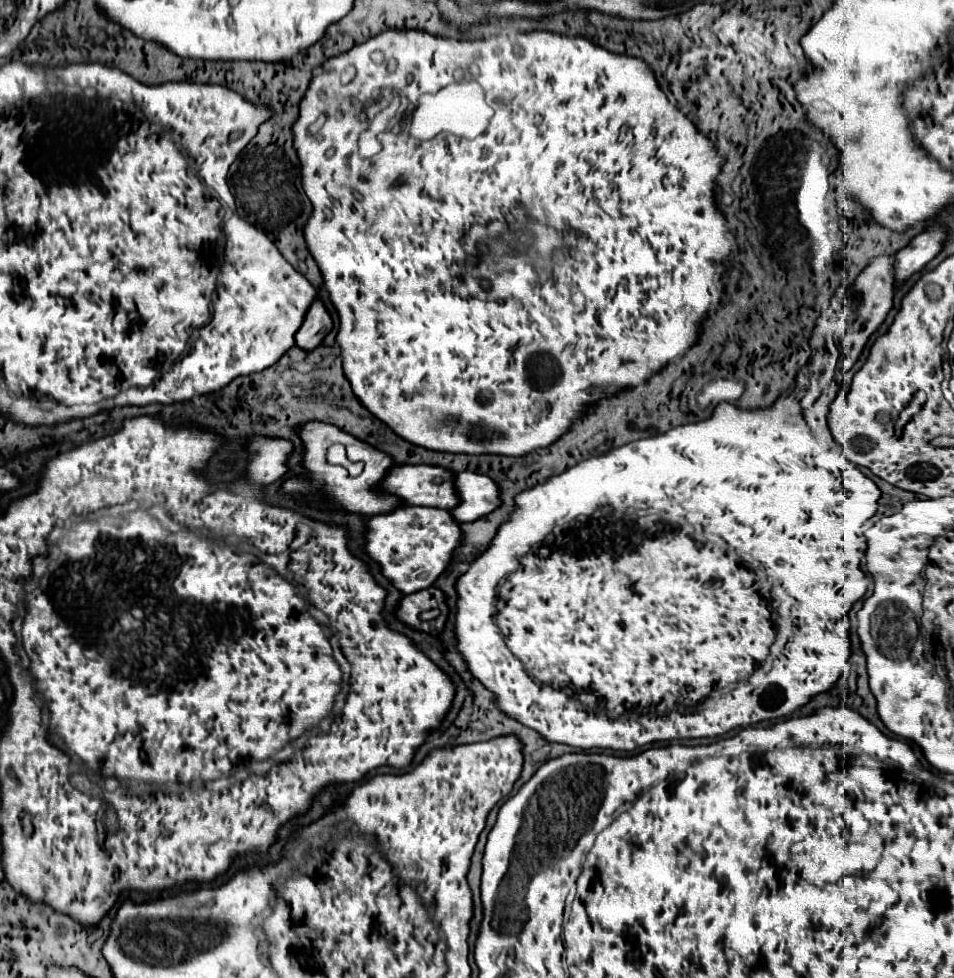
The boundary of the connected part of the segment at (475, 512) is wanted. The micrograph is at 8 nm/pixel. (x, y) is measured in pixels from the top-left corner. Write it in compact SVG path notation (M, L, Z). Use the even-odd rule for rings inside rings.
M463 471L455 473L453 487L459 497L459 505L449 509L451 517L459 523L475 521L495 507L499 507L499 495L495 495L495 483L487 479L487 475Z

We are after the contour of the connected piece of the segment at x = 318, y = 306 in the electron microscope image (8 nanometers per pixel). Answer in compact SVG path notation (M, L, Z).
M315 299L315 303L311 305L311 309L305 315L303 325L299 327L297 335L295 335L295 345L303 347L305 351L313 351L315 347L321 345L323 337L331 331L331 317L325 309L325 305Z

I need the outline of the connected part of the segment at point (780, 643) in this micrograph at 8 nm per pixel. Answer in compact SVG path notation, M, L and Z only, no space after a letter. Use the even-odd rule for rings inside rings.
M785 391L771 407L765 407L765 409L739 409L739 407L735 407L733 403L719 403L709 419L703 419L703 421L699 421L699 423L679 425L679 427L673 427L673 429L669 429L667 433L661 433L661 435L657 435L657 437L639 439L639 441L633 441L633 443L629 443L629 445L611 449L607 455L591 457L591 459L587 459L587 461L581 461L581 463L577 463L575 467L567 467L563 473L545 479L545 483L539 483L539 485L535 485L535 487L531 487L531 489L521 491L521 493L515 497L515 505L513 505L513 511L511 511L511 515L509 515L509 519L499 525L499 529L497 529L495 537L491 539L489 547L487 547L477 559L473 559L473 561L469 563L469 569L455 581L455 591L457 591L457 601L455 601L455 605L457 605L457 611L455 611L455 639L457 639L457 651L459 651L461 659L465 661L467 669L471 671L471 675L473 675L475 679L479 679L481 685L483 685L487 691L493 693L499 711L503 711L507 717L519 721L521 725L525 725L525 727L537 731L547 743L563 743L563 745L571 745L571 747L583 749L583 751L587 751L587 749L633 751L633 749L637 749L637 747L643 747L643 745L649 745L649 743L657 743L657 741L673 741L673 739L675 739L675 741L677 741L677 739L713 739L713 737L721 737L721 735L725 735L725 733L729 733L729 731L735 731L735 729L745 729L745 727L749 727L749 725L757 725L757 723L763 723L763 721L773 721L773 719L779 719L779 717L787 717L787 715L795 713L799 707L807 705L817 693L823 693L823 691L833 689L833 685L835 685L837 679L841 677L845 665L849 663L849 657L851 657L851 643L849 643L849 615L847 615L847 613L851 611L853 603L859 601L859 599L865 595L865 591L867 591L867 587L869 587L869 581L871 581L871 575L869 575L869 573L865 571L865 567L863 567L863 557L865 557L865 547L867 547L867 545L865 545L865 535L863 535L863 525L865 525L867 519L871 519L871 517L875 515L879 497L881 497L879 487L877 487L857 465L853 465L853 463L845 457L845 453L837 453L837 451L833 451L833 449L825 449L825 447L811 435L809 425L807 425L805 417L803 417L803 409L801 409L799 401L797 401L789 391ZM597 507L613 507L614 511L609 511L609 513L605 513L603 509L595 511ZM503 575L509 575L509 577L507 577L505 583L499 587L499 579L503 579ZM497 587L499 587L499 603L497 603L499 607L497 607L497 615L495 615L495 607L491 607L491 603L495 603ZM763 609L769 611L771 623L775 623L776 637L775 633L771 631L769 617L763 615ZM515 657L519 657L519 659L523 661L523 665L525 665L525 669L529 671L529 675L533 675L533 677L535 677L537 681L541 681L543 685L551 685L551 683L553 683L553 685L561 687L563 693L561 693L559 689L541 687L541 683L535 683L535 679L531 679L531 677L527 675L527 671L523 671L523 667L519 665L519 659L515 659ZM611 711L613 711L613 713L619 711L619 715L623 715L623 717L621 717L619 721L611 721L611 719L607 717L607 715L613 715Z

